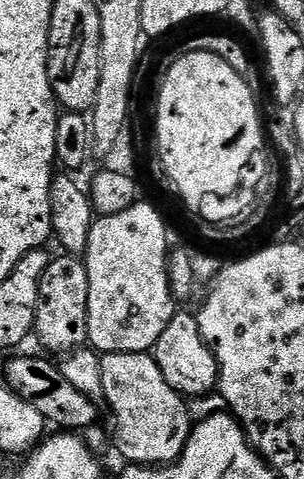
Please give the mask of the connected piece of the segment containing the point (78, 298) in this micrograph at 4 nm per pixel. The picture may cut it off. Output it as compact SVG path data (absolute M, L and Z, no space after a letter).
M58 253L51 258L44 277L40 277L40 301L36 305L33 334L58 357L87 346L88 335L88 269L79 256Z

